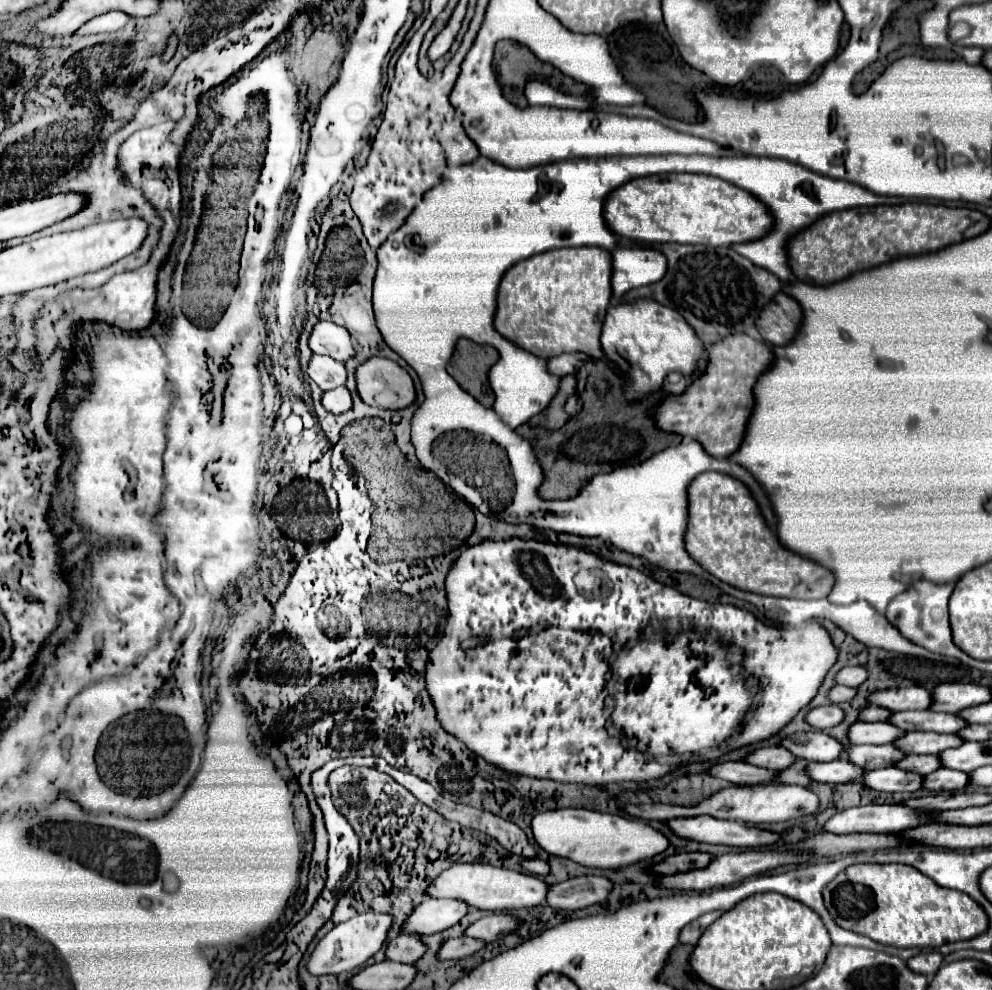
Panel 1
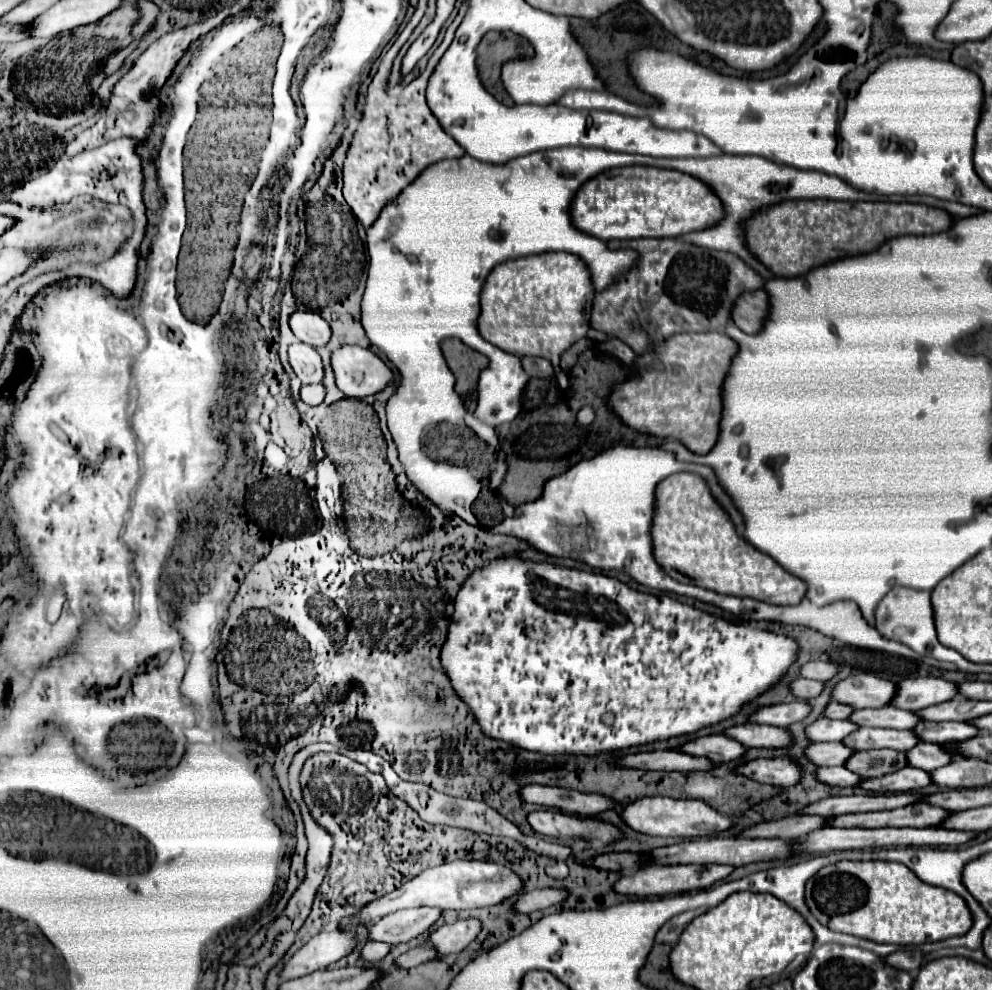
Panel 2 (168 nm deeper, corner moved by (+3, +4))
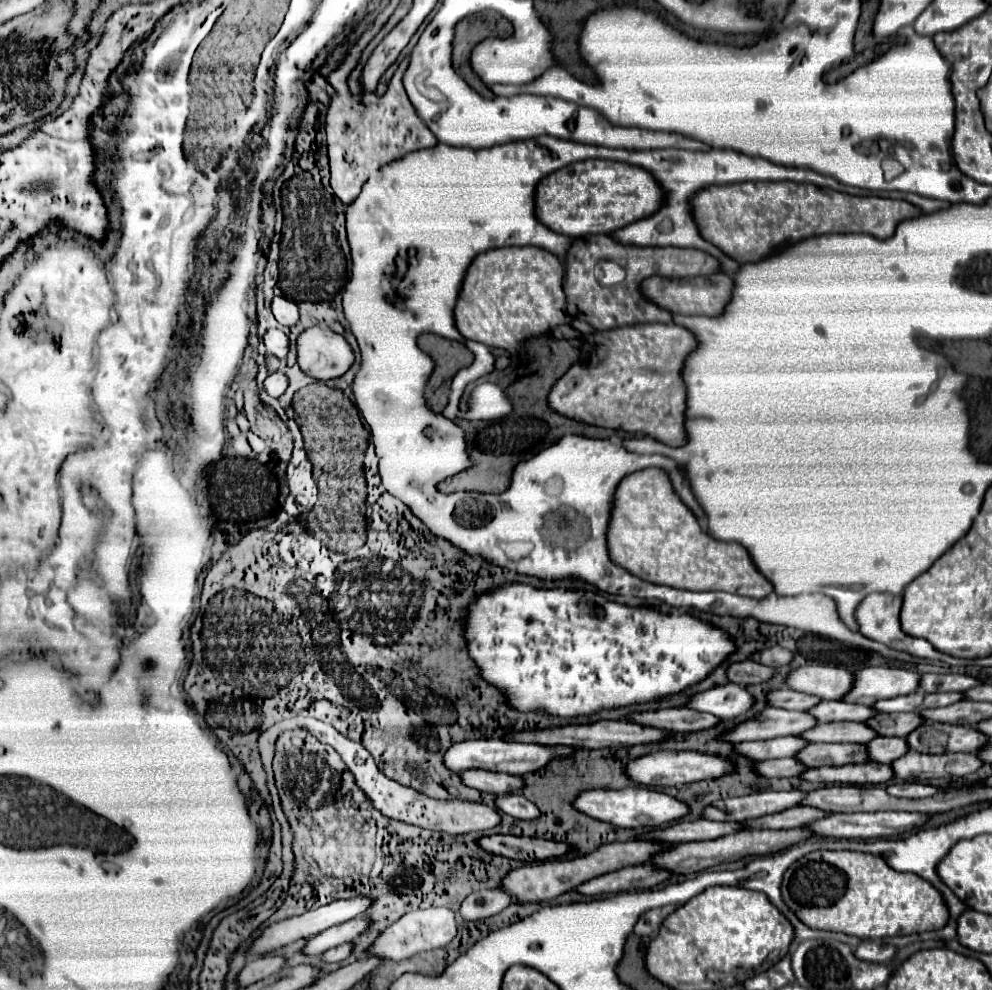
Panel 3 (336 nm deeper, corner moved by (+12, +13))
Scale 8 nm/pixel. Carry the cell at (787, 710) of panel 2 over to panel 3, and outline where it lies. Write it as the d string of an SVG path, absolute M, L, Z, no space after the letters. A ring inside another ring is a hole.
M727 683L693 695L685 707L701 713L711 713L719 719L731 719L743 715L751 705L753 705L753 697L743 687L735 683Z

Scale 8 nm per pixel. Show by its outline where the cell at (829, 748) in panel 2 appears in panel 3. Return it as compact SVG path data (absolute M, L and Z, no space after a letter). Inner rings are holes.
M775 737L775 739L765 739L765 741L745 741L733 747L735 755L747 757L747 759L775 759L775 757L793 757L801 747L805 747L807 741L799 737Z

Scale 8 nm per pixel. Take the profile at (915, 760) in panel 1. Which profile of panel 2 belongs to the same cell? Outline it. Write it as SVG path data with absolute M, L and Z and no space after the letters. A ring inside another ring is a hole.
M862 750L846 762L846 768L868 778L886 776L906 766L906 752L898 750Z

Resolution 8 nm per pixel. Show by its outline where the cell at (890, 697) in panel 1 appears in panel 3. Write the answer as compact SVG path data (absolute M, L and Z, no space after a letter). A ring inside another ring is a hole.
M805 665L793 669L785 685L819 699L841 699L853 685L853 673L831 665Z

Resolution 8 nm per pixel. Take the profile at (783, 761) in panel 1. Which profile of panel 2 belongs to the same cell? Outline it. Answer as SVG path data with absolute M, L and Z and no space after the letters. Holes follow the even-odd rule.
M706 736L694 742L688 742L680 750L694 754L694 756L706 756L714 762L732 762L732 760L742 758L748 748L744 744L734 742L728 736Z

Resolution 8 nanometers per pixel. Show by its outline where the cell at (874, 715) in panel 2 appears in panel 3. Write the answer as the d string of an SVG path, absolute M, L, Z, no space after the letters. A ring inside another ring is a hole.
M823 701L821 705L813 707L813 711L807 711L817 719L817 723L829 723L829 721L867 721L869 717L877 715L871 707L861 705L849 705L843 701Z

